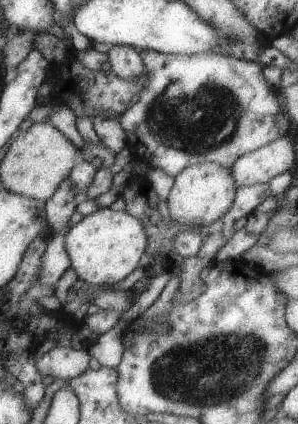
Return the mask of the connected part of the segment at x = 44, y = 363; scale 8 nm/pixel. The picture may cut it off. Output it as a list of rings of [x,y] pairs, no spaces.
[[[53,348],[40,356],[36,362],[36,370],[43,377],[72,380],[88,370],[90,360],[92,357],[87,350]]]

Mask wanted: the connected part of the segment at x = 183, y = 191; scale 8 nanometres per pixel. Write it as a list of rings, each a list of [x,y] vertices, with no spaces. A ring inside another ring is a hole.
[[[215,162],[186,166],[175,176],[174,184],[167,198],[170,218],[189,229],[199,231],[216,222],[233,207],[237,186],[232,171]]]

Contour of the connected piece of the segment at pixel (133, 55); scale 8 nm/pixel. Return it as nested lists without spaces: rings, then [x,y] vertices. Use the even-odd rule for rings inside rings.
[[[113,45],[107,55],[111,64],[110,74],[122,80],[138,80],[147,71],[138,50],[131,46]]]

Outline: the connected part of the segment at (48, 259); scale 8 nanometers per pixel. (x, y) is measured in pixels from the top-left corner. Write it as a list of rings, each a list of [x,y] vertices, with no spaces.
[[[66,226],[62,232],[53,234],[48,241],[48,248],[42,256],[40,264],[40,274],[38,274],[38,283],[44,286],[55,287],[62,274],[71,267],[70,257],[68,256],[64,238],[68,234],[69,227]]]

